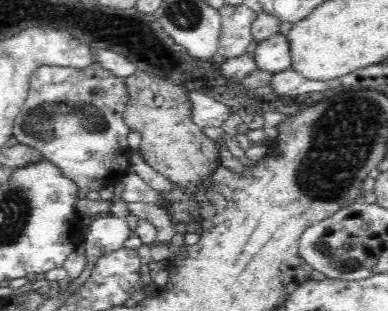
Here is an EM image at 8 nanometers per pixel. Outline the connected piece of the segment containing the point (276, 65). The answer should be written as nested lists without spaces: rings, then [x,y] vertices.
[[[278,32],[258,42],[254,54],[258,68],[279,73],[292,67],[291,41],[288,34],[283,34],[283,32]]]

